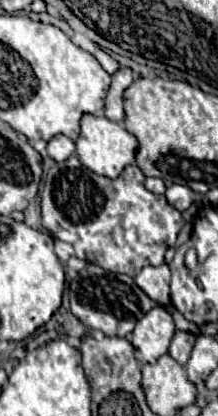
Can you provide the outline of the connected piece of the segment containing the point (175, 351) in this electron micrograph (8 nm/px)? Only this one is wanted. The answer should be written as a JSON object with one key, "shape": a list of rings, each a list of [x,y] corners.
{"shape":[[[178,330],[172,338],[172,344],[168,348],[168,354],[178,362],[178,364],[186,364],[188,358],[190,358],[190,352],[192,352],[192,346],[196,342],[196,336],[192,332],[182,332]]]}

